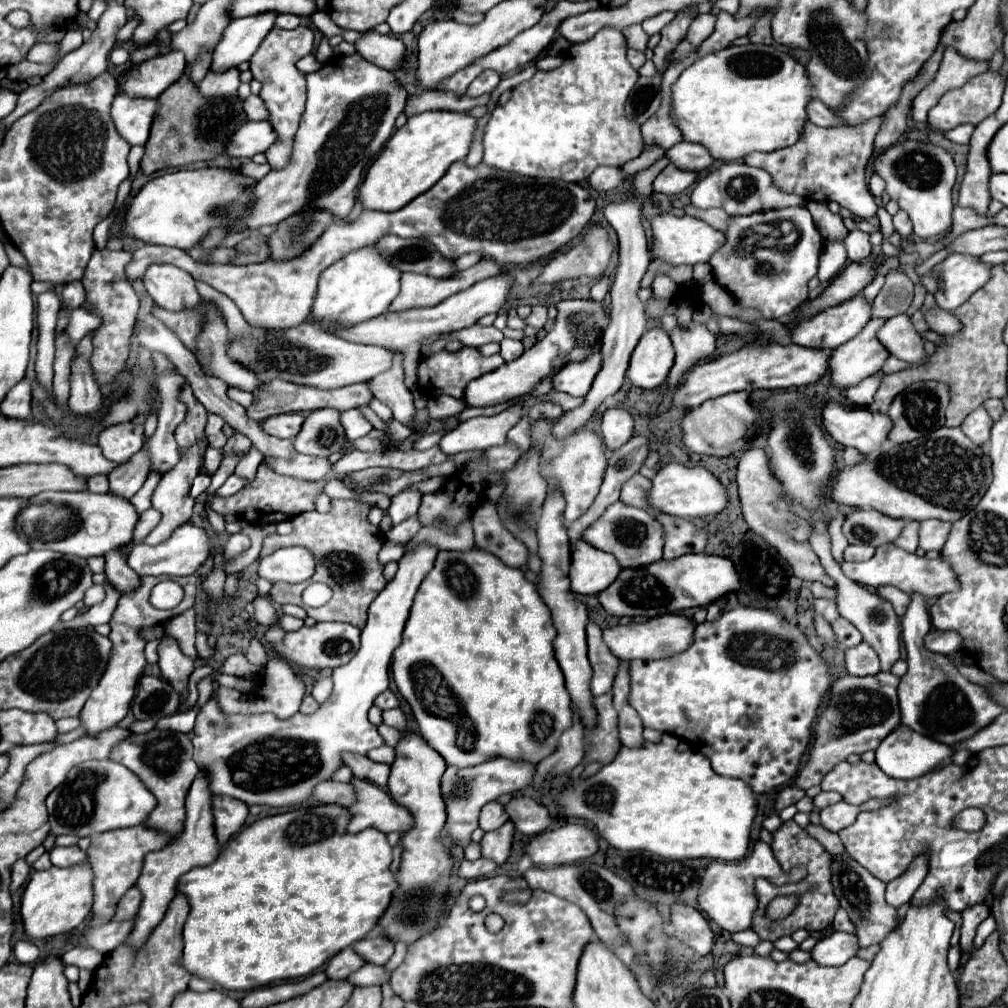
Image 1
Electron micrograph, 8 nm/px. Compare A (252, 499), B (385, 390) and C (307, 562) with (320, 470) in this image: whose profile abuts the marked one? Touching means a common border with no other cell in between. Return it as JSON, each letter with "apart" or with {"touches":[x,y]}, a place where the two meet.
{"A":{"touches":[290,476]},"B":"apart","C":"apart"}

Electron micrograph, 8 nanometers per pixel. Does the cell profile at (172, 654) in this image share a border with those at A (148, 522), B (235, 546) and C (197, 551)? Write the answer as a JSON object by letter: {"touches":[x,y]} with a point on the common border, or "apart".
{"A":"apart","B":"apart","C":"apart"}

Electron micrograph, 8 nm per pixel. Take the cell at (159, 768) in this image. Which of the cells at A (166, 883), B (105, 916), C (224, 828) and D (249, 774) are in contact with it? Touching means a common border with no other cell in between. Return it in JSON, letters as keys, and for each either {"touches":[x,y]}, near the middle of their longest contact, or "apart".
{"A":{"touches":[184,804]},"B":{"touches":[156,830]},"C":"apart","D":{"touches":[192,754]}}

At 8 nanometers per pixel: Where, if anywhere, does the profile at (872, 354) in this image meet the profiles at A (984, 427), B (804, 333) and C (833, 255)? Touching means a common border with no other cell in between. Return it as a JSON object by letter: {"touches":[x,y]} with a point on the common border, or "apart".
{"A":"apart","B":{"touches":[854,335]},"C":"apart"}

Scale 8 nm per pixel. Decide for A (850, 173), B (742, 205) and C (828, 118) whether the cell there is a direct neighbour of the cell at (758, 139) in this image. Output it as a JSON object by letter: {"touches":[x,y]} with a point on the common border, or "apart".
{"A":{"touches":[777,149]},"B":{"touches":[730,161]},"C":{"touches":[807,108]}}

